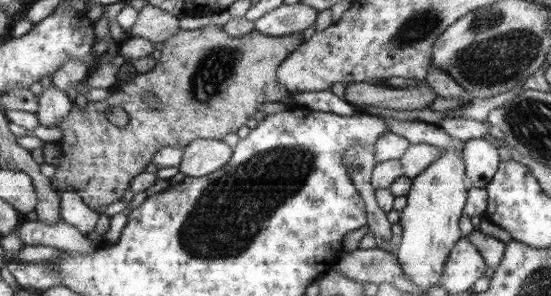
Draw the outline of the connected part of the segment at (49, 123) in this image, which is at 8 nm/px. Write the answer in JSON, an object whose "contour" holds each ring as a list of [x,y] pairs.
{"contour":[[[51,83],[49,88],[43,89],[38,104],[39,110],[36,114],[39,123],[45,127],[55,127],[61,121],[65,121],[75,103],[67,97],[66,93]]]}

